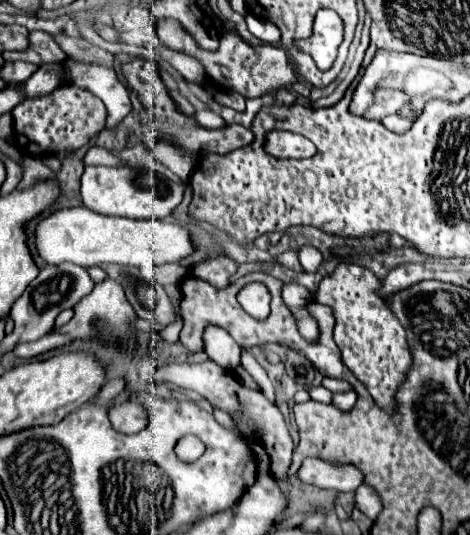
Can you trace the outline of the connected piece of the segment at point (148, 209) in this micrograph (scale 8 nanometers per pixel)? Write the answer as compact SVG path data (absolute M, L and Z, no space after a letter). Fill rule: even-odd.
M87 166L81 176L81 198L99 214L123 218L167 218L183 198L183 186L149 168L131 166ZM157 190L157 192L153 192Z

